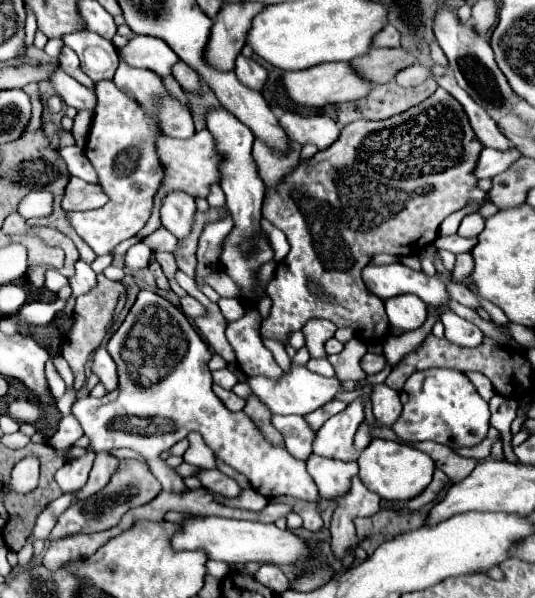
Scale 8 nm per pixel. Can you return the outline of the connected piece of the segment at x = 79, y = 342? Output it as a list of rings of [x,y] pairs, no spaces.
[[[99,274],[97,279],[97,285],[94,290],[90,290],[88,294],[82,294],[82,296],[76,298],[76,302],[74,302],[74,320],[76,320],[76,324],[68,332],[68,340],[62,346],[62,356],[70,364],[70,370],[74,374],[74,388],[76,390],[80,390],[86,384],[86,372],[84,372],[86,362],[88,362],[90,354],[100,346],[100,342],[102,342],[102,338],[104,338],[104,334],[106,334],[106,330],[110,326],[116,302],[126,292],[120,282],[109,280],[103,274]]]

